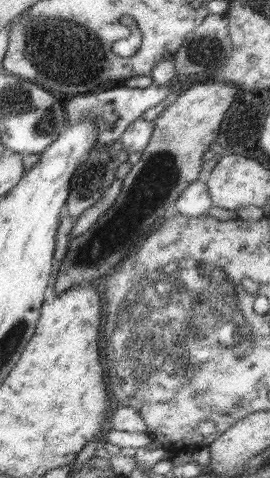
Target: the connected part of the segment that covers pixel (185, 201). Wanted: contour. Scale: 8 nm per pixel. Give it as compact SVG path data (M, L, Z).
M215 160L204 162L198 178L178 195L173 204L178 214L185 217L199 217L208 214L208 208L212 208L212 205L205 184L214 165Z

